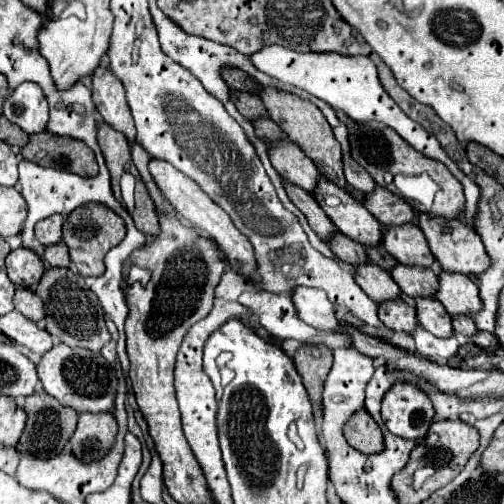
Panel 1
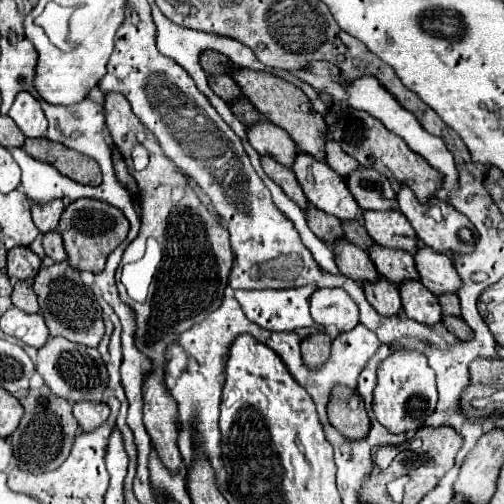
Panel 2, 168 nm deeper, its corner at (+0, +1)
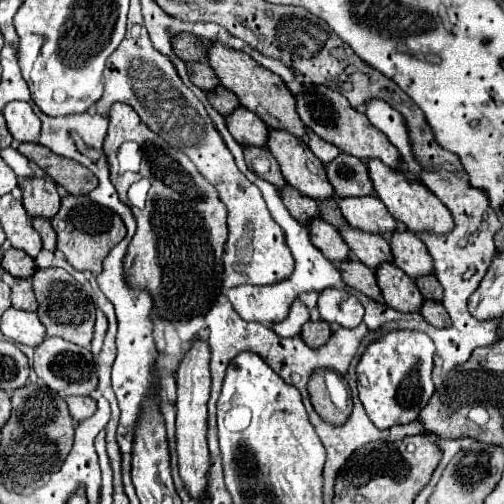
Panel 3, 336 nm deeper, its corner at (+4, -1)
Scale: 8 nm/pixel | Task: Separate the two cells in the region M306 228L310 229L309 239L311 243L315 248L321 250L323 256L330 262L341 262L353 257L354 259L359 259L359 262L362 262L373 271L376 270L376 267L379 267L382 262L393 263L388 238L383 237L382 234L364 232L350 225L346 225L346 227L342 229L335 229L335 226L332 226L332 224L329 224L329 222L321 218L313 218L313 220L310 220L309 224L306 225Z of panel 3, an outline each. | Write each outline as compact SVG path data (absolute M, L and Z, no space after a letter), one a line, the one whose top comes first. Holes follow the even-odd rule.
M313 218L306 225L311 243L321 250L323 256L330 262L336 263L351 258L349 247L343 241L341 233L335 226L321 218Z
M350 225L338 229L338 232L349 247L351 257L359 259L359 262L371 270L376 270L382 262L393 263L388 238L383 237L382 234L364 232Z

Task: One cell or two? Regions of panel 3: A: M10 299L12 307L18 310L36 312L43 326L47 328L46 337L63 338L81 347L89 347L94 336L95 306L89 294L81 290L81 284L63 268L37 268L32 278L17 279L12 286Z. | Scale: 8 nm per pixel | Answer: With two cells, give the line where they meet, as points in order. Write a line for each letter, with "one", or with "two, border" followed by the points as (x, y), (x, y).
A: two, border (32, 278), (31, 287), (37, 302), (36, 311)

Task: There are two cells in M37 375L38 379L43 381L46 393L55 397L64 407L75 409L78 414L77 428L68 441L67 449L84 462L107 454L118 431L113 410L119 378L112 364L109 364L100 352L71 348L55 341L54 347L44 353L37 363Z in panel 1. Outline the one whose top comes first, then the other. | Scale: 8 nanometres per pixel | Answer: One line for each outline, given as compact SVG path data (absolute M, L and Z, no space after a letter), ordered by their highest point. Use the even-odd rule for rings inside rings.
M55 341L54 347L37 363L38 379L43 381L46 393L55 397L64 407L75 409L76 413L91 411L101 413L114 410L118 380L116 369L112 368L100 352L90 349L71 348L61 342Z
M82 411L78 413L77 428L68 441L67 449L84 462L99 459L111 449L117 431L113 411Z

